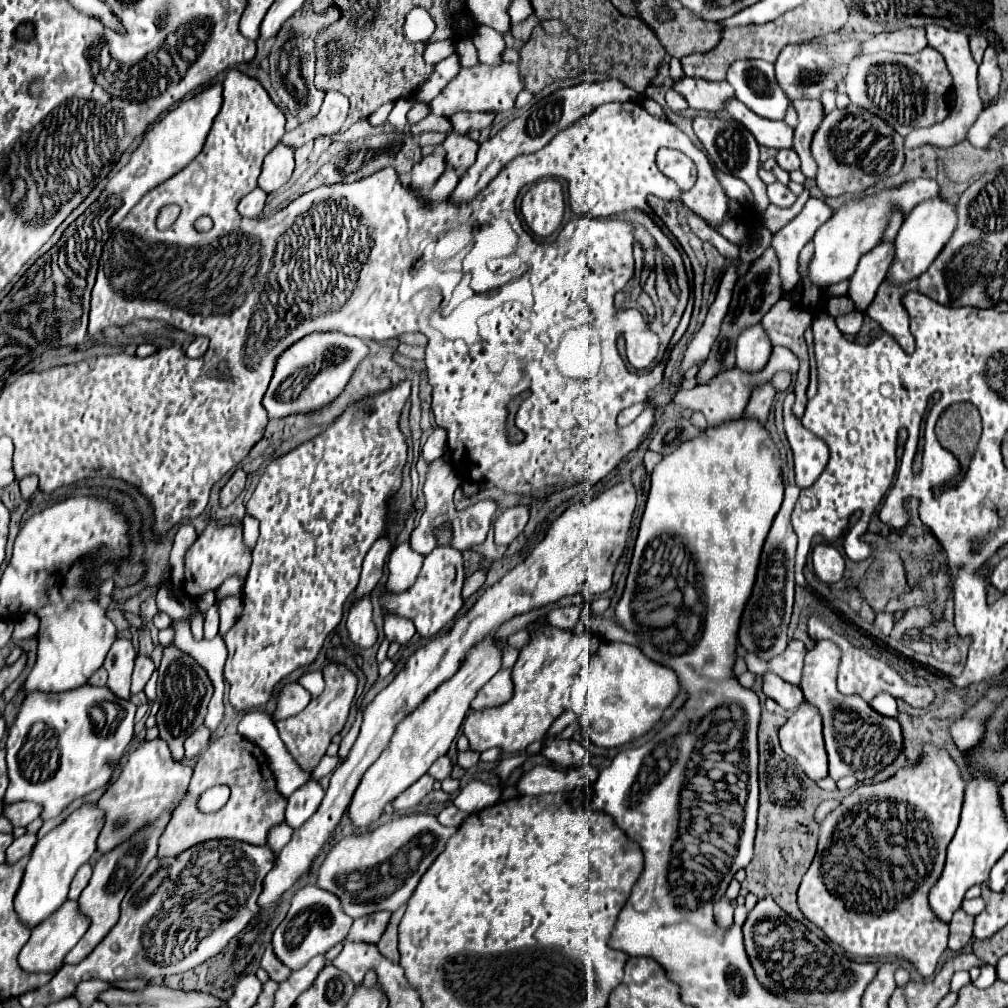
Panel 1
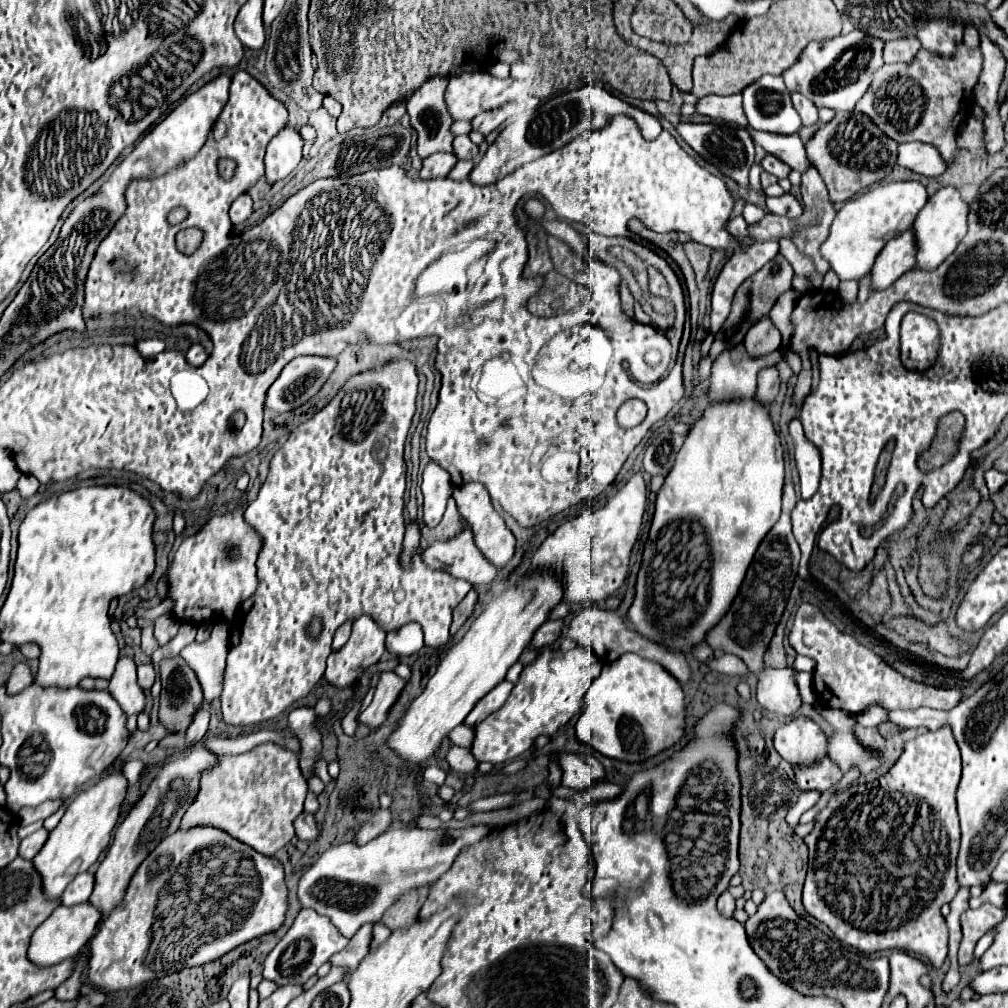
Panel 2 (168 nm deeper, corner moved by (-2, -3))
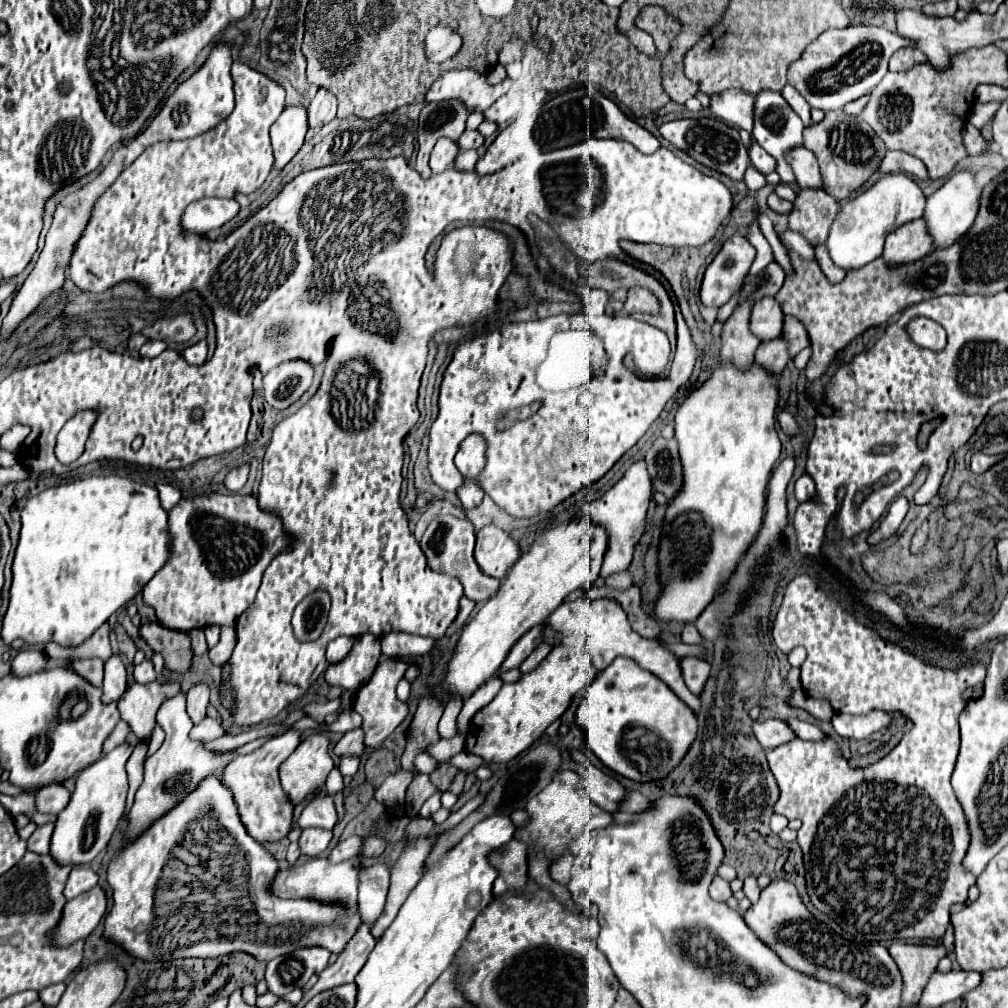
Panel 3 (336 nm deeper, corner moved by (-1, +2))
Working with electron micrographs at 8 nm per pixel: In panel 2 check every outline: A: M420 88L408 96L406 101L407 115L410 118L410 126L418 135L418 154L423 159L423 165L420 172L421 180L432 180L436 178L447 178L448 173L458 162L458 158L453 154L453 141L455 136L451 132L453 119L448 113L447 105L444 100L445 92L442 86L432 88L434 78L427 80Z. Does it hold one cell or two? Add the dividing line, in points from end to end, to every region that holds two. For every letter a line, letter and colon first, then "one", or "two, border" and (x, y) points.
A: two, border (452, 153), (438, 151), (427, 155), (423, 159)

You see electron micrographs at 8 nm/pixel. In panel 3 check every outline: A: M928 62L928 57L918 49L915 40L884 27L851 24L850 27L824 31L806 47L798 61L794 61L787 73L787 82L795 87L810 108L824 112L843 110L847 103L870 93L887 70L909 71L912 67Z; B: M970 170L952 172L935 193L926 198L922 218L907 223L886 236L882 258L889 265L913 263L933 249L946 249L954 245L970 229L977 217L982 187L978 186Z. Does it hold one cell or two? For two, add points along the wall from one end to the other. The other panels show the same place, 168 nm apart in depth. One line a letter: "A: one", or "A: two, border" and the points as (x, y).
A: two, border (917, 48), (901, 47), (887, 61), (888, 69)
B: two, border (922, 217), (926, 223), (934, 248)

